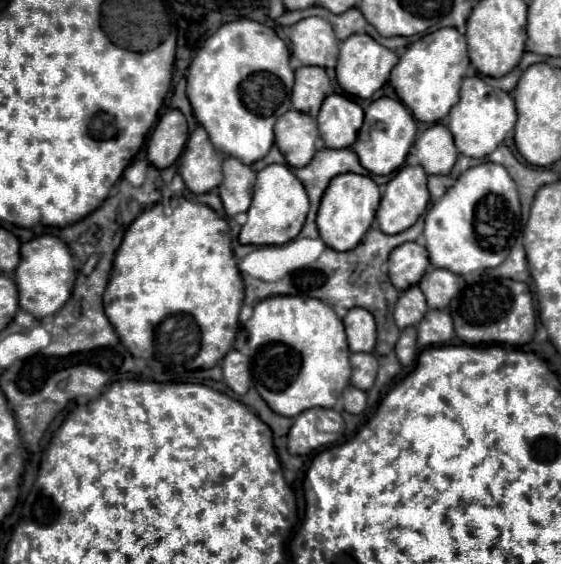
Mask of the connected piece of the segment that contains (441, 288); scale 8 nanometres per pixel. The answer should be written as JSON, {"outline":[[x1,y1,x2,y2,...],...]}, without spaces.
{"outline":[[430,269,426,271,418,287,424,291,424,297,428,299,430,309,432,307,446,309,450,299,458,291,458,277,448,269]]}

